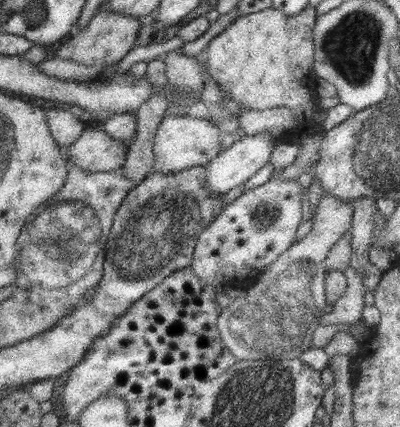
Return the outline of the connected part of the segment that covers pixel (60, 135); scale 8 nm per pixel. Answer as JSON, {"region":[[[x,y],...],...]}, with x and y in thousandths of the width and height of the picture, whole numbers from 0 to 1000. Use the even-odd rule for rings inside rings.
{"region":[[[118,258],[115,283],[128,321],[160,361],[170,356],[170,342],[178,342],[213,304],[208,276],[195,276],[163,258]]]}

